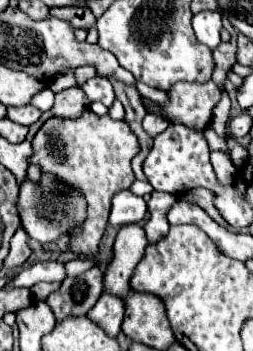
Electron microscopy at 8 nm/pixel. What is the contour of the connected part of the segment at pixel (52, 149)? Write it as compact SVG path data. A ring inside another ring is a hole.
M83 111L77 119L51 117L33 137L33 155L27 159L29 165L39 165L41 175L53 175L57 183L69 189L81 191L87 201L87 217L75 231L65 233L53 243L43 245L47 253L75 253L77 257L97 257L99 241L107 227L111 199L115 193L129 189L135 181L131 171L131 159L139 153L139 139L125 121L113 121L109 115L95 115Z

